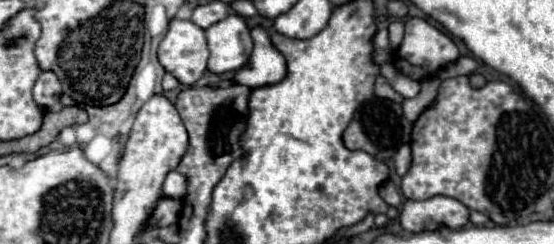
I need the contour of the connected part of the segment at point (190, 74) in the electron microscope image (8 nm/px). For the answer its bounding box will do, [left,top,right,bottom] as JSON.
[158,19,208,85]

